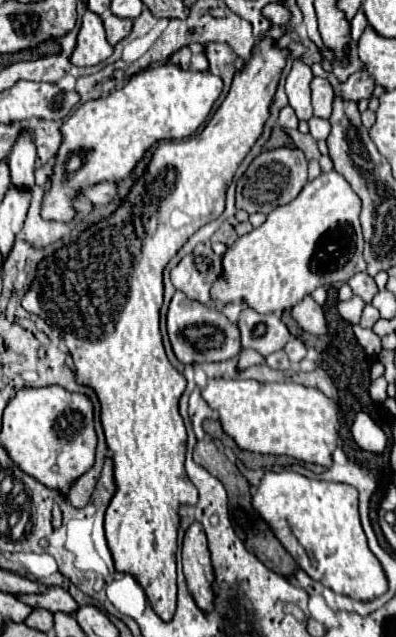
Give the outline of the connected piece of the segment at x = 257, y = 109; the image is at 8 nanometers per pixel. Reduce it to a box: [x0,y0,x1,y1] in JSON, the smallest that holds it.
[23,34,291,620]

